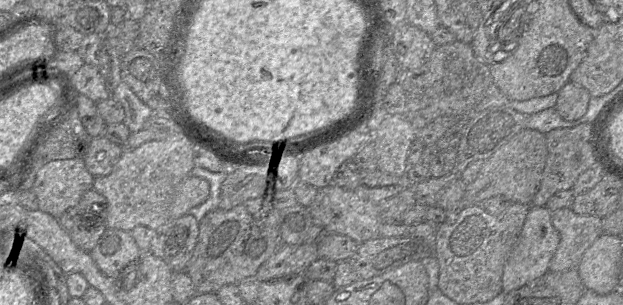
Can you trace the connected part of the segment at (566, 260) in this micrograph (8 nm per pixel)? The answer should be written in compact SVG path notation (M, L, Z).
M570 207L552 212L551 222L560 235L560 243L549 271L577 268L584 252L603 233L601 218L576 214Z

